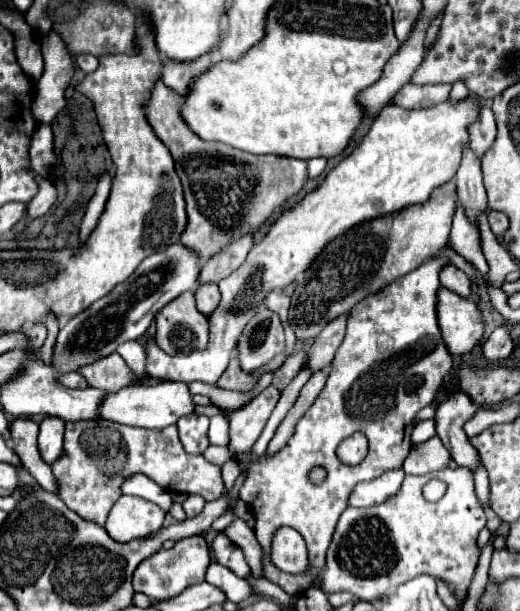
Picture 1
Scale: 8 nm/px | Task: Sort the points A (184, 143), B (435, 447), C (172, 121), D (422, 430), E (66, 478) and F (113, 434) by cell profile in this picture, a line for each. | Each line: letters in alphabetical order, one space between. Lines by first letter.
A C
B
D
E F

